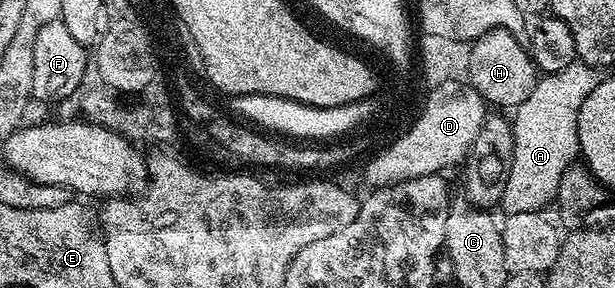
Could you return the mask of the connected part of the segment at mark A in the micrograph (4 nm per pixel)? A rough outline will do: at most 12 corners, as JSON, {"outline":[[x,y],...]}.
{"outline":[[576,59],[515,108],[506,215],[543,210],[580,153]]}

